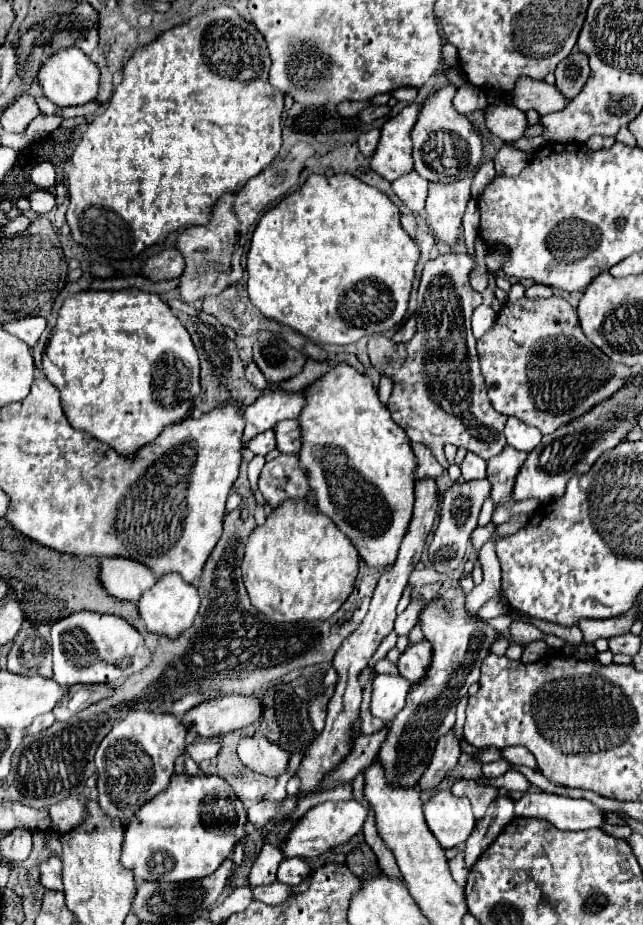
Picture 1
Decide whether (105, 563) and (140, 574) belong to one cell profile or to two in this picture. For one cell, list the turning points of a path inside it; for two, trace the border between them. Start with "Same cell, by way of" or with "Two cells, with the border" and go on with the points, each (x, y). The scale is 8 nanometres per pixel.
Same cell, by way of (123, 565)

